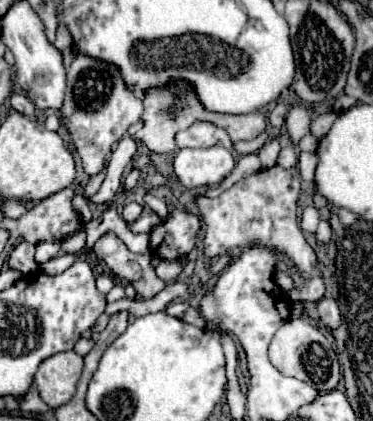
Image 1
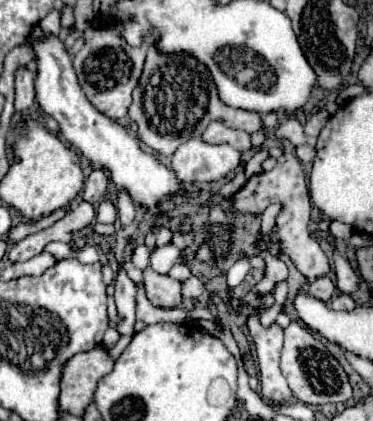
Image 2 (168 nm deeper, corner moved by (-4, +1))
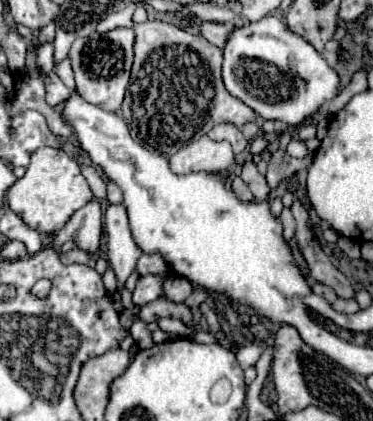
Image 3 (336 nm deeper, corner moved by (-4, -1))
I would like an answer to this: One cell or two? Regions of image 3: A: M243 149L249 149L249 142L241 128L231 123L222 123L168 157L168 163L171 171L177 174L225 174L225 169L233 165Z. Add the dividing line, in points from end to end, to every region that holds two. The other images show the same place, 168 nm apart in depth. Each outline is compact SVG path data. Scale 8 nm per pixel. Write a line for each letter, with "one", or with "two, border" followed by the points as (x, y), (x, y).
A: two, border (206, 135), (212, 140), (225, 140), (237, 156)

